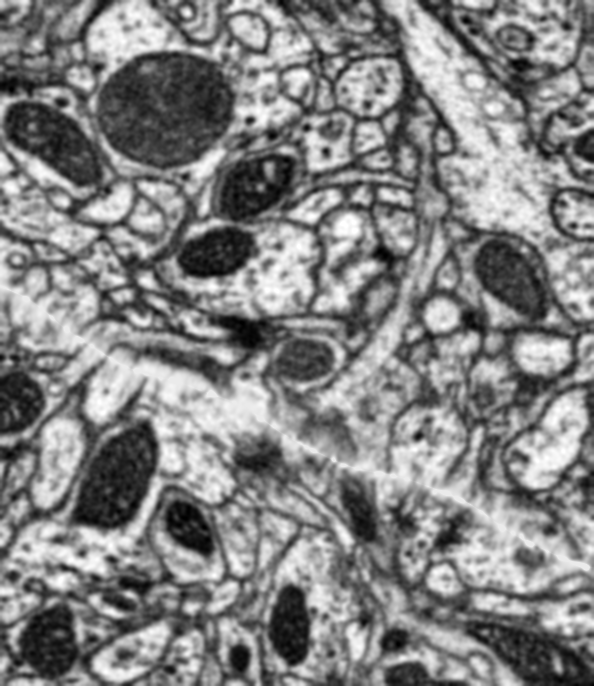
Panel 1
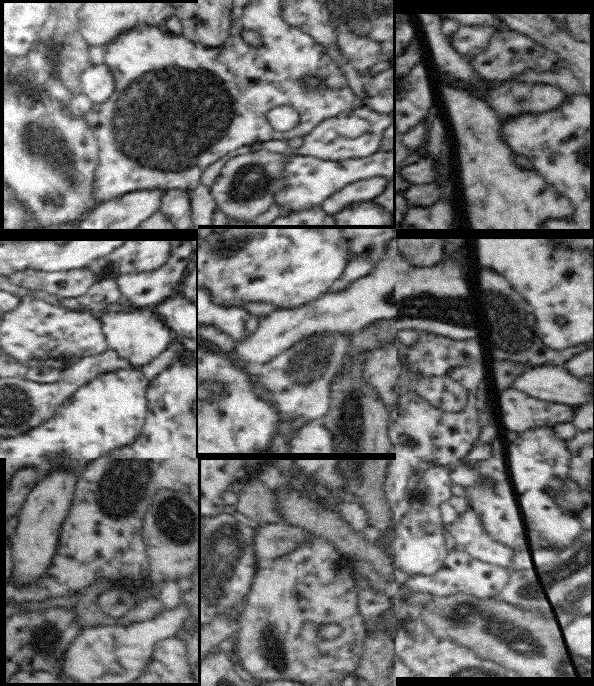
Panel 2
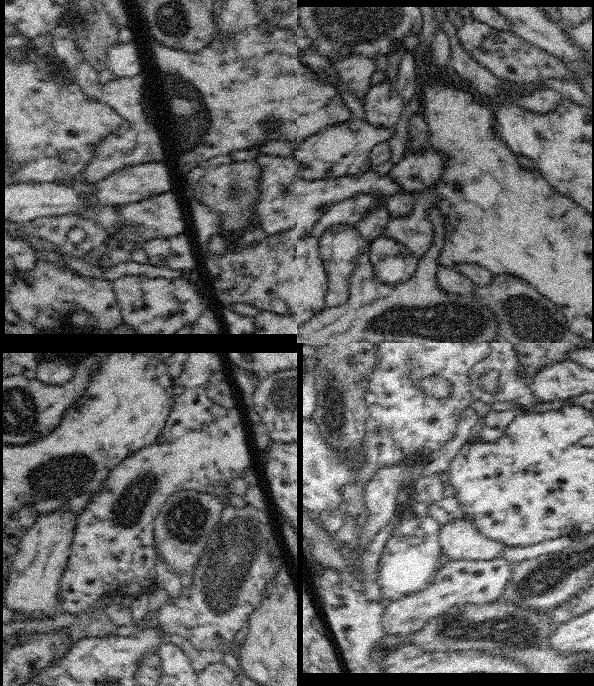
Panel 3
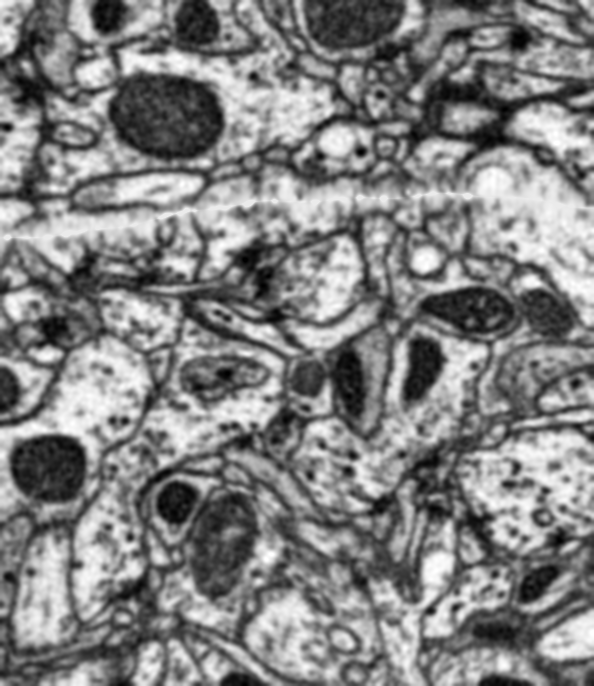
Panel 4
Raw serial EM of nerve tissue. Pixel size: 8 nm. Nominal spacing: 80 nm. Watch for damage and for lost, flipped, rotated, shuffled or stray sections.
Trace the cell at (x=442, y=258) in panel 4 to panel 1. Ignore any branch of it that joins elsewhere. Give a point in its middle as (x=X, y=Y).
(x=399, y=231)

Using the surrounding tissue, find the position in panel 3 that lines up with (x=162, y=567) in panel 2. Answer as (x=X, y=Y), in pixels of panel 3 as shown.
(x=169, y=571)

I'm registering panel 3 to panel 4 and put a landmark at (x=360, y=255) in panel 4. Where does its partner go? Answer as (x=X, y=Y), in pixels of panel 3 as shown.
(x=325, y=264)

